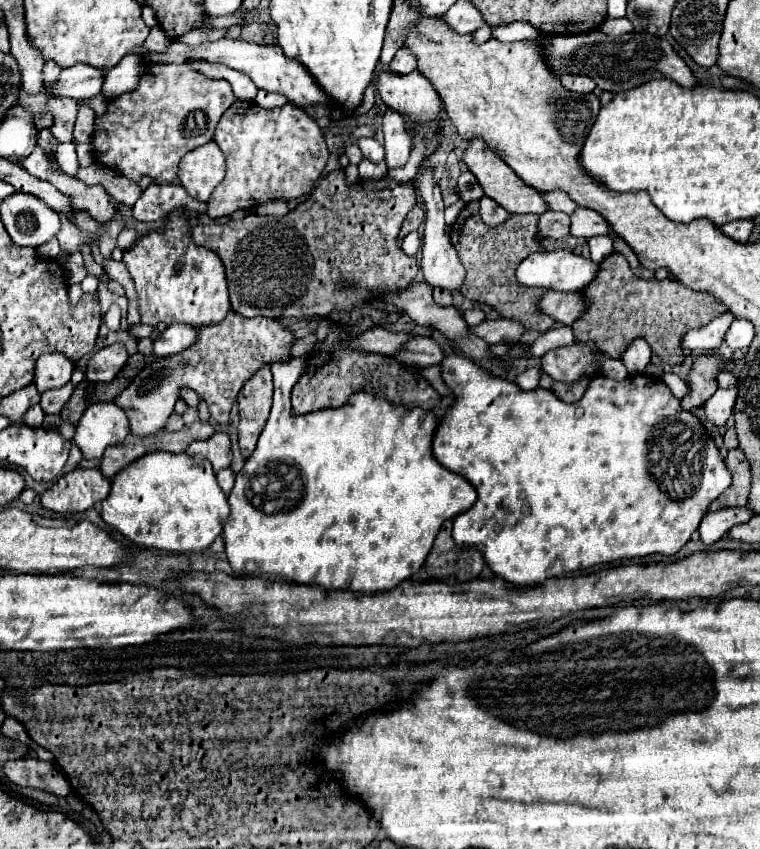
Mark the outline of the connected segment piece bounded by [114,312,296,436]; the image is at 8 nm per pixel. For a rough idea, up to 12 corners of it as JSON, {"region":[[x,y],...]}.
{"region":[[228,312],[192,348],[148,358],[114,402],[166,428],[186,386],[228,424],[242,384],[290,362],[294,332]]}

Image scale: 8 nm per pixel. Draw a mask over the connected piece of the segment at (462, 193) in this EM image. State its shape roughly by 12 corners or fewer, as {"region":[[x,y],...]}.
{"region":[[458,176],[456,192],[466,204],[484,196],[476,176]]}

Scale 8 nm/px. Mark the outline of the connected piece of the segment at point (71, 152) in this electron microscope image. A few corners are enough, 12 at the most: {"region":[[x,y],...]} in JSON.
{"region":[[58,144],[56,160],[62,172],[78,174],[74,144]]}

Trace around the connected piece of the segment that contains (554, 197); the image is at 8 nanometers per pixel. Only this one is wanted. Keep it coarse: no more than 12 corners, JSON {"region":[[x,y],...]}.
{"region":[[560,190],[544,192],[550,210],[576,212],[578,204]]}

